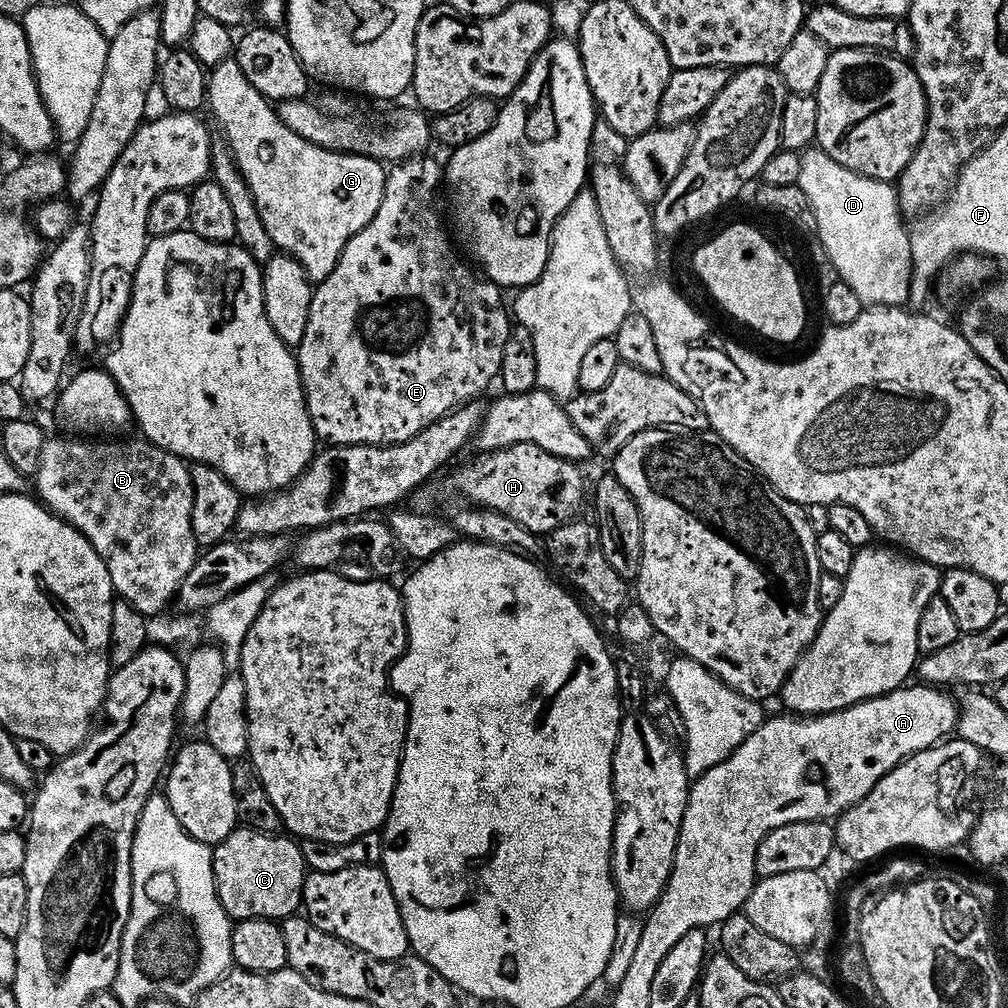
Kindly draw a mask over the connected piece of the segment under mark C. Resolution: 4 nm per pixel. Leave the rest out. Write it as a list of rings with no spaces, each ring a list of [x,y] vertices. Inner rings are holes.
[[[240,826],[230,834],[230,838],[215,845],[212,865],[220,901],[233,921],[283,922],[301,911],[306,865],[304,849],[295,839],[284,834],[256,832],[247,826]]]

